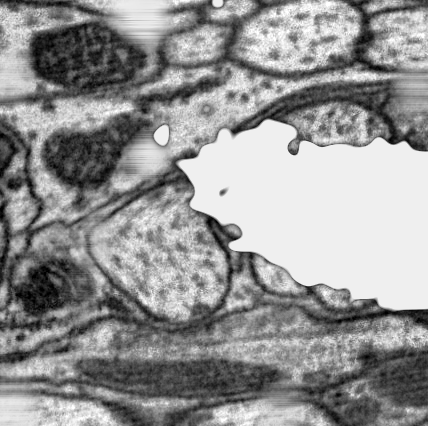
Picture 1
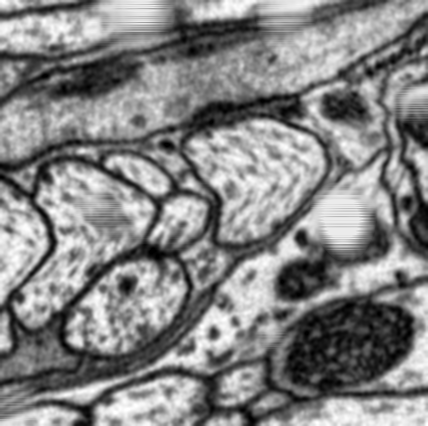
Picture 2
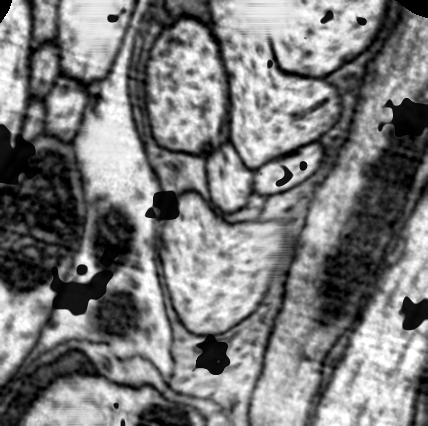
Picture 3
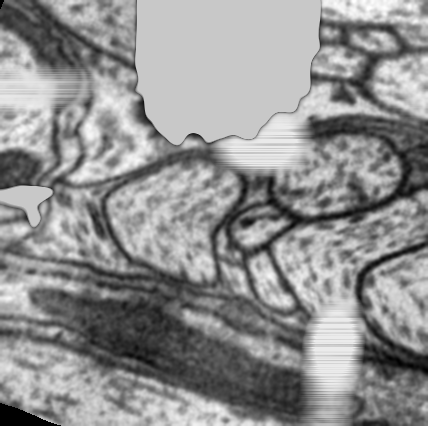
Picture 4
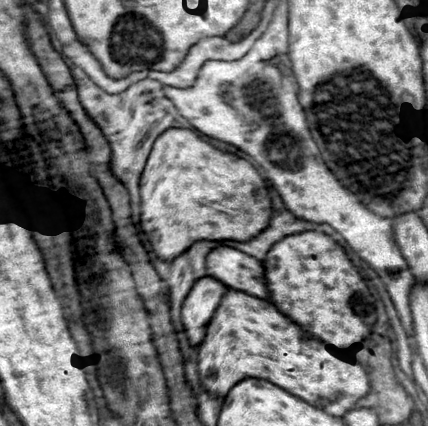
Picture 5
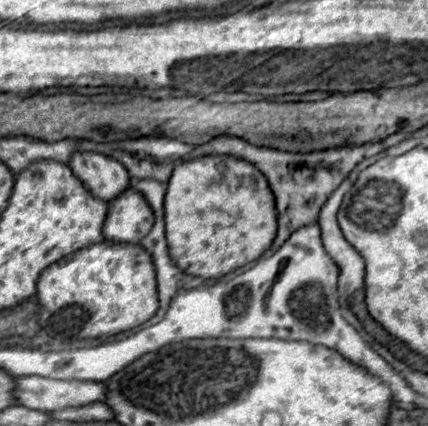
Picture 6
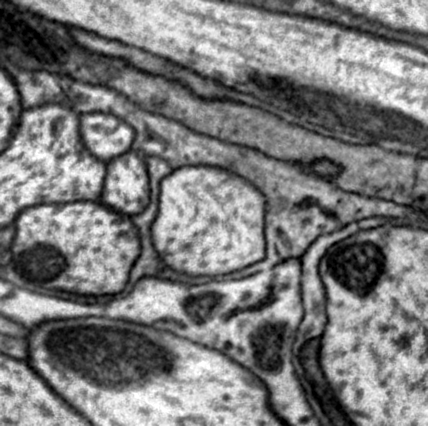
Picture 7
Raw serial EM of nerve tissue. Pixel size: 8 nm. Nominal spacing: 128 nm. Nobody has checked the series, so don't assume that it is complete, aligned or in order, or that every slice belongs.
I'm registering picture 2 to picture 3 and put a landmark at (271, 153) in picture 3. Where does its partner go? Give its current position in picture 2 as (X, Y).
(132, 202)

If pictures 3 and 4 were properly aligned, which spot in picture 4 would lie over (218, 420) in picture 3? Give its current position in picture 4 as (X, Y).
(8, 228)

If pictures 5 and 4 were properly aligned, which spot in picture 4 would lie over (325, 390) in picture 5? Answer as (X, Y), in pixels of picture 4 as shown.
(423, 223)

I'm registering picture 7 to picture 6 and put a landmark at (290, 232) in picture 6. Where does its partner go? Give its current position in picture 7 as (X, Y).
(278, 259)

